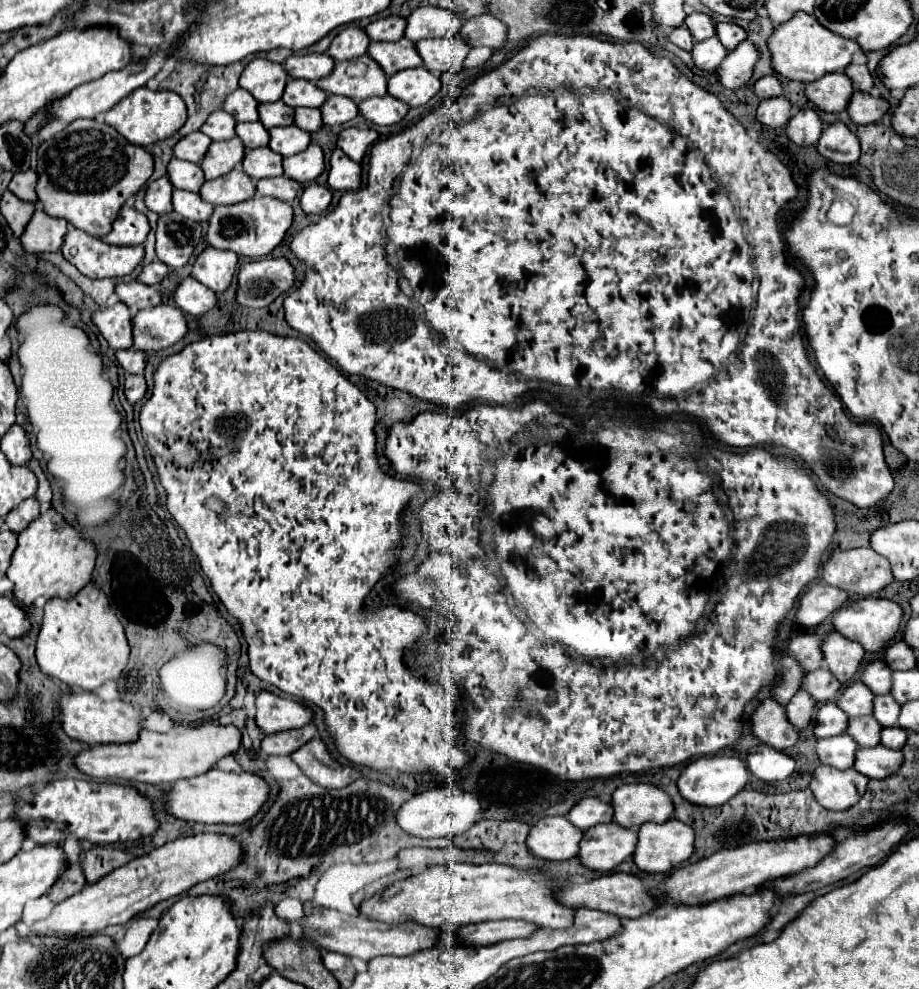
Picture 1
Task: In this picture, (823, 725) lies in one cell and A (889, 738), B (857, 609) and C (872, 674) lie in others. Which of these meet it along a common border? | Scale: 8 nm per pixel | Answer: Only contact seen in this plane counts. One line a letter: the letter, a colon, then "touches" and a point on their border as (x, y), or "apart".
A: apart
B: apart
C: apart

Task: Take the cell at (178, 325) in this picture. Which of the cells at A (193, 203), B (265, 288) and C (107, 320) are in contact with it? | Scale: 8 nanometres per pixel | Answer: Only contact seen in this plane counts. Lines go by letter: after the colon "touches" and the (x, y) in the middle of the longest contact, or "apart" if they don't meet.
A: apart
B: apart
C: touches (132, 329)

